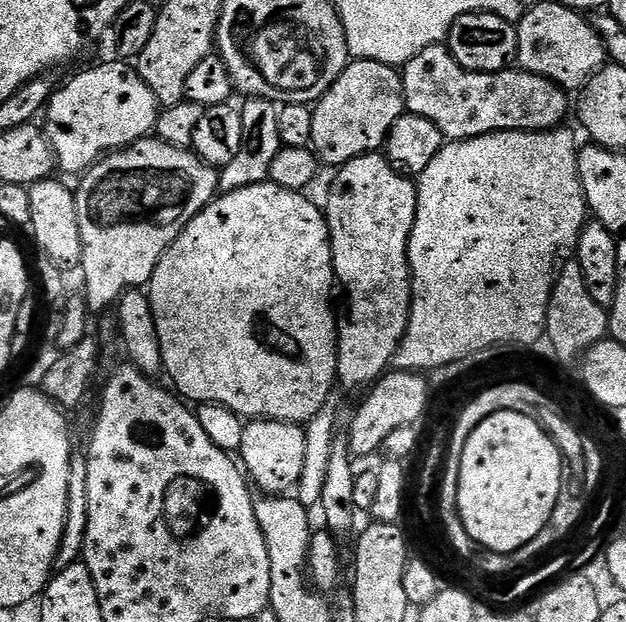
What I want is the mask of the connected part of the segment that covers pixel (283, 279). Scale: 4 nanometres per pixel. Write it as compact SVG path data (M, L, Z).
M265 182L255 184L254 186L246 186L242 190L234 190L233 192L225 192L217 195L215 200L212 200L199 212L192 221L182 230L182 234L178 234L178 238L174 241L166 251L164 256L156 264L156 269L151 280L146 285L146 295L149 302L152 304L153 318L158 326L158 338L162 346L162 358L164 359L163 371L168 372L170 379L176 383L175 391L179 393L185 401L195 402L196 404L221 404L236 413L241 418L255 418L258 420L281 420L287 424L298 424L301 426L307 425L308 421L313 420L318 414L318 410L322 410L322 406L327 402L329 396L333 395L334 388L332 383L337 383L336 375L336 337L338 335L338 320L337 317L332 317L332 308L328 305L328 295L332 292L332 284L334 288L334 273L332 271L332 245L328 238L328 221L325 213L316 204L311 204L307 200L307 195L304 192L295 192L294 190L286 190L282 186Z

